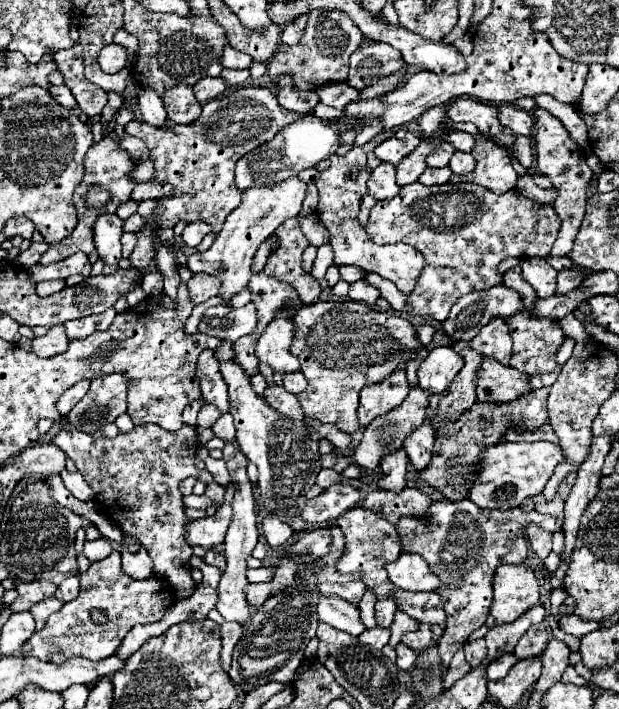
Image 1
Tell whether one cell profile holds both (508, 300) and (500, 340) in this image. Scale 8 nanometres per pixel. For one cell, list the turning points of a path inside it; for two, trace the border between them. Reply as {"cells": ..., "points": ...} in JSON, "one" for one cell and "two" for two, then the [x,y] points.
{"cells":"two","points":[[451,341],[455,340],[469,342],[481,332],[481,329],[485,325],[488,325],[493,319],[495,319],[495,317],[505,318]]}

